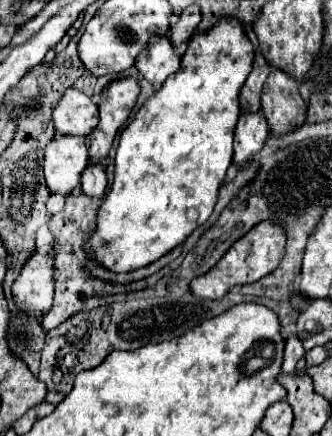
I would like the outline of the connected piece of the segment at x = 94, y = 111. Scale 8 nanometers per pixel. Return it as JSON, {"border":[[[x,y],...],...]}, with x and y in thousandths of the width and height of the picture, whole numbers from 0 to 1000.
{"border":[[[217,197],[169,239],[157,271],[175,307],[265,312],[295,284],[295,243],[271,220]]]}

